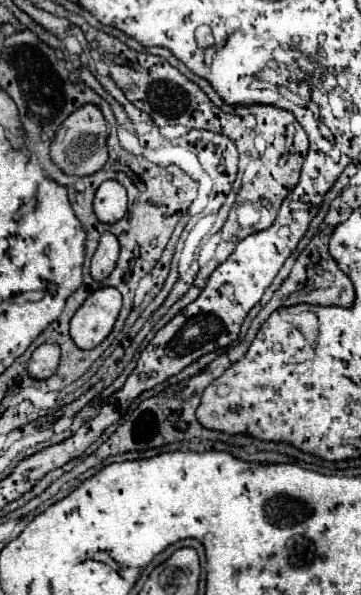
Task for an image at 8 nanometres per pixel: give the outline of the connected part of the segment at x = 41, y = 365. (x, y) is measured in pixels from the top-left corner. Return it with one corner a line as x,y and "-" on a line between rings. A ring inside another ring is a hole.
45,342
33,352
27,370
31,378
41,380
55,374
57,366
59,366
59,346
55,342

